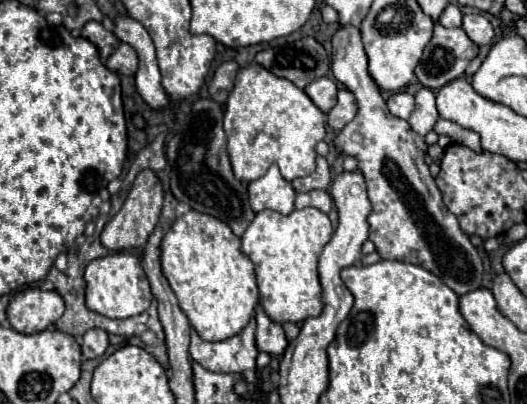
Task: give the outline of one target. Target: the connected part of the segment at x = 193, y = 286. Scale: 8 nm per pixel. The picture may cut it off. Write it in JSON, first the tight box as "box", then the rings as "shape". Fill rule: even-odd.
{"box":[160,211,258,341],"shape":[[[188,211],[168,229],[160,249],[162,273],[176,293],[180,309],[204,341],[224,341],[248,325],[258,303],[254,265],[242,253],[240,239],[234,237],[224,221]]]}

